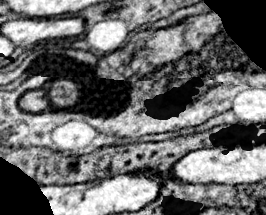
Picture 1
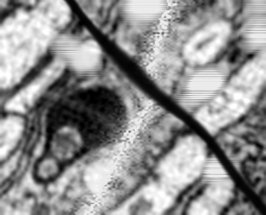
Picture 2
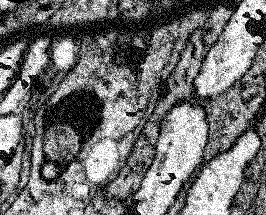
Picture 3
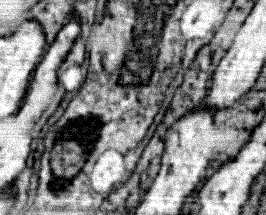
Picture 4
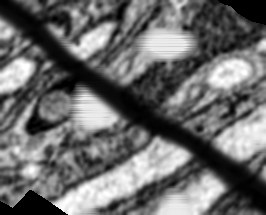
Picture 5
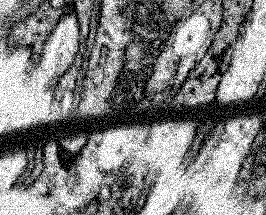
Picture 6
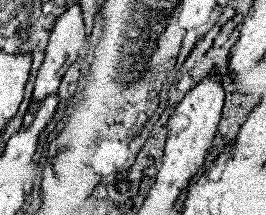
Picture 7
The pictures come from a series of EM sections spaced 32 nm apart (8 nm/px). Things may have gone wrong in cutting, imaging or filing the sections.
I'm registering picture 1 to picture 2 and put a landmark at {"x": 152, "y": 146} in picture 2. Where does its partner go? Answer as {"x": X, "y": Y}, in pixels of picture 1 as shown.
{"x": 124, "y": 158}

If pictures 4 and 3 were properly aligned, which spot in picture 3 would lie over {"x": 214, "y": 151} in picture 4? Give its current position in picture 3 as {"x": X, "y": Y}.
{"x": 209, "y": 136}

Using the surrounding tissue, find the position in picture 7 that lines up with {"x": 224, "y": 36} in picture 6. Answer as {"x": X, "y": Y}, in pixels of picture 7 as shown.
{"x": 231, "y": 15}

